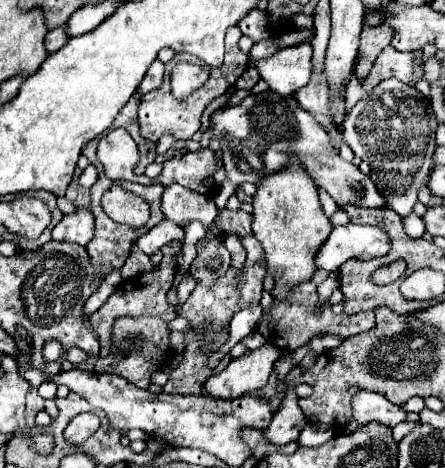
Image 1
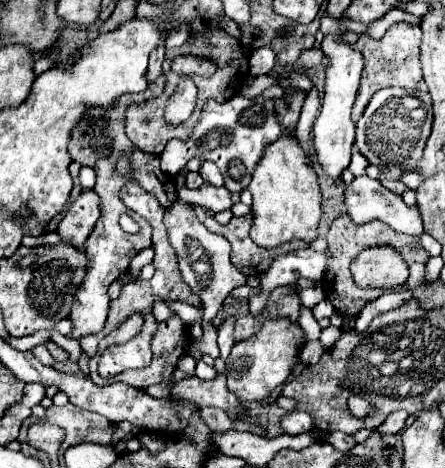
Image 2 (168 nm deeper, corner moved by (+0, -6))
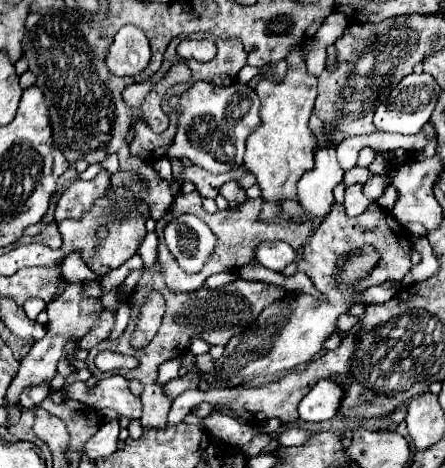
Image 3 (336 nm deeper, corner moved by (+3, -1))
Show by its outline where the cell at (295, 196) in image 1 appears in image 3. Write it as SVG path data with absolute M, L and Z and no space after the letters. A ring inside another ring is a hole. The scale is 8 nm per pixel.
M295 45L285 61L287 75L283 83L273 85L269 81L259 81L255 87L255 93L261 99L261 127L247 137L245 151L245 165L249 173L257 177L257 185L263 191L263 221L269 221L279 213L279 199L297 199L297 181L303 173L313 169L313 149L317 145L317 141L313 141L313 131L309 129L309 117L317 97L317 77L309 75L305 69L303 45Z

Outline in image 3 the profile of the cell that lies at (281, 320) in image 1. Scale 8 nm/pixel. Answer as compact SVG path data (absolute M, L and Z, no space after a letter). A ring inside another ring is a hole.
M156 262L150 268L141 269L141 279L139 279L137 285L133 287L133 293L129 300L131 308L131 318L125 329L125 337L119 337L115 341L103 341L101 345L97 345L95 349L89 351L89 357L87 357L87 365L89 365L89 371L101 381L101 379L107 379L109 375L113 373L119 373L123 375L125 379L137 379L143 383L143 415L141 415L141 423L143 427L165 427L167 425L167 415L169 415L169 409L171 409L171 399L167 395L163 395L161 391L161 385L157 385L157 367L163 363L163 361L169 361L169 359L175 359L175 357L181 357L189 345L191 345L191 339L195 337L201 337L205 343L209 345L227 345L229 339L241 331L245 331L249 325L253 325L253 321L259 317L259 313L271 305L273 301L279 301L283 299L285 295L285 289L281 287L275 287L275 285L269 285L269 283L261 283L261 281L245 281L245 279L237 279L233 283L227 283L225 287L219 287L219 289L209 289L209 287L201 287L193 293L171 293L164 283L164 277L162 270ZM153 290L163 293L165 297L165 303L167 303L167 309L165 309L165 315L163 315L163 323L157 331L157 335L153 337L153 341L141 349L141 351L133 351L131 347L130 336L133 333L137 324L137 315L140 306L146 301L145 293ZM101 349L111 349L111 351L117 351L117 353L127 353L127 355L135 355L139 359L139 365L135 369L117 369L117 371L111 371L111 373L103 373L95 367L93 359L97 355L97 351Z

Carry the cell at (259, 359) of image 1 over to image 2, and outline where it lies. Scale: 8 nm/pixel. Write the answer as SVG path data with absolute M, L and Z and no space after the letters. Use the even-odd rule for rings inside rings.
M272 320L262 326L262 330L244 342L238 342L232 348L232 354L226 358L226 376L228 376L228 390L236 394L242 402L262 402L270 396L270 392L280 386L290 370L294 368L300 346L304 342L304 332L300 326L288 320Z

